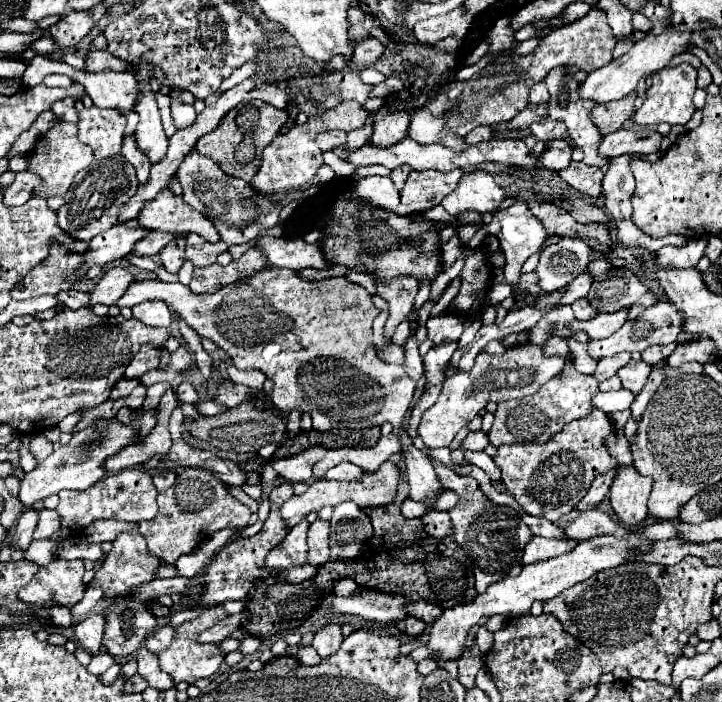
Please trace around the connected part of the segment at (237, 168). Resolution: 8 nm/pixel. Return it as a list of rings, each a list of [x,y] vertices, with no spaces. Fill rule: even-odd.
[[[254,99],[234,107],[212,133],[200,137],[196,143],[196,151],[204,157],[210,157],[220,169],[224,169],[224,173],[250,181],[262,163],[260,159],[262,149],[282,131],[286,123],[288,123],[286,109],[278,109],[270,103]]]

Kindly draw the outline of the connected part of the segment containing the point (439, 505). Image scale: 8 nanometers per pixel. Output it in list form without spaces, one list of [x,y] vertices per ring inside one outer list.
[[[444,491],[444,493],[438,495],[438,499],[436,499],[436,509],[440,509],[440,511],[450,511],[456,503],[458,503],[458,495],[456,495],[454,491]]]

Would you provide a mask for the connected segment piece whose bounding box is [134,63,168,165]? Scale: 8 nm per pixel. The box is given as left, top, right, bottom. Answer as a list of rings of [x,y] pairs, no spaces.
[[[136,63],[140,73],[136,75],[138,81],[144,87],[144,93],[140,95],[134,111],[140,117],[140,123],[134,131],[134,141],[136,147],[150,159],[150,163],[158,163],[166,157],[166,149],[168,149],[168,137],[162,129],[160,123],[160,113],[158,113],[158,105],[154,101],[154,93],[148,87],[148,77],[150,77],[150,67],[146,63]]]

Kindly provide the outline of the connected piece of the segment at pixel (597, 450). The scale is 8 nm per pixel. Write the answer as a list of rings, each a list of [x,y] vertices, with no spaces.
[[[594,409],[588,417],[572,421],[562,433],[554,435],[544,445],[500,445],[494,461],[502,469],[502,481],[508,487],[508,493],[526,513],[546,517],[548,521],[558,521],[588,493],[588,487],[596,475],[618,467],[616,459],[612,459],[606,451],[606,437],[612,431],[614,427],[608,415]]]

